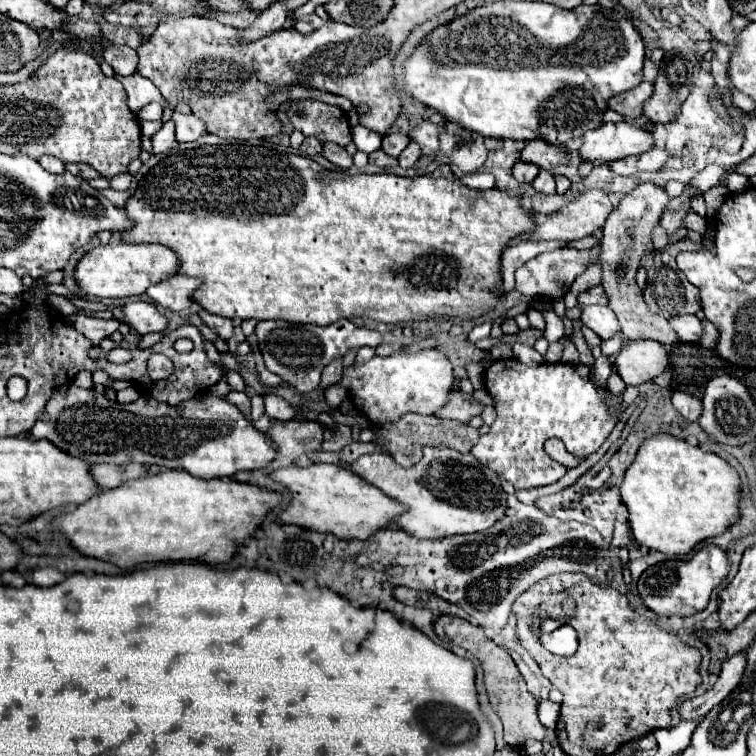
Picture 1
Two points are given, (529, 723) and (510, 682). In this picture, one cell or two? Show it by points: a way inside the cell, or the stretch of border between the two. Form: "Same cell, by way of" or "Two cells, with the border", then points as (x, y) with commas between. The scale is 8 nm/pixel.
Same cell, by way of (512, 704)

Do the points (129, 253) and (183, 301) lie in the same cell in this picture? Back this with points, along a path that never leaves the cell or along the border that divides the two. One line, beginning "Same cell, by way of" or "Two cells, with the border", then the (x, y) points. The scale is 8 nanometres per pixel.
Two cells, with the border (146, 292), (147, 288), (149, 288), (151, 284), (160, 282), (162, 279), (173, 277), (176, 273)

